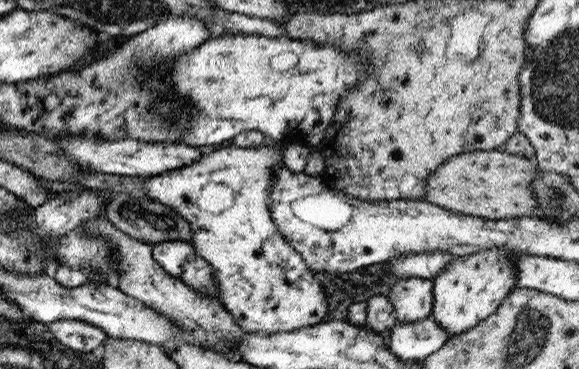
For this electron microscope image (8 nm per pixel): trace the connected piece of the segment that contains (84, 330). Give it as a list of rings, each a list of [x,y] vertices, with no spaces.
[[[58,320],[45,325],[61,344],[79,352],[95,353],[106,339],[100,328],[77,320]]]

